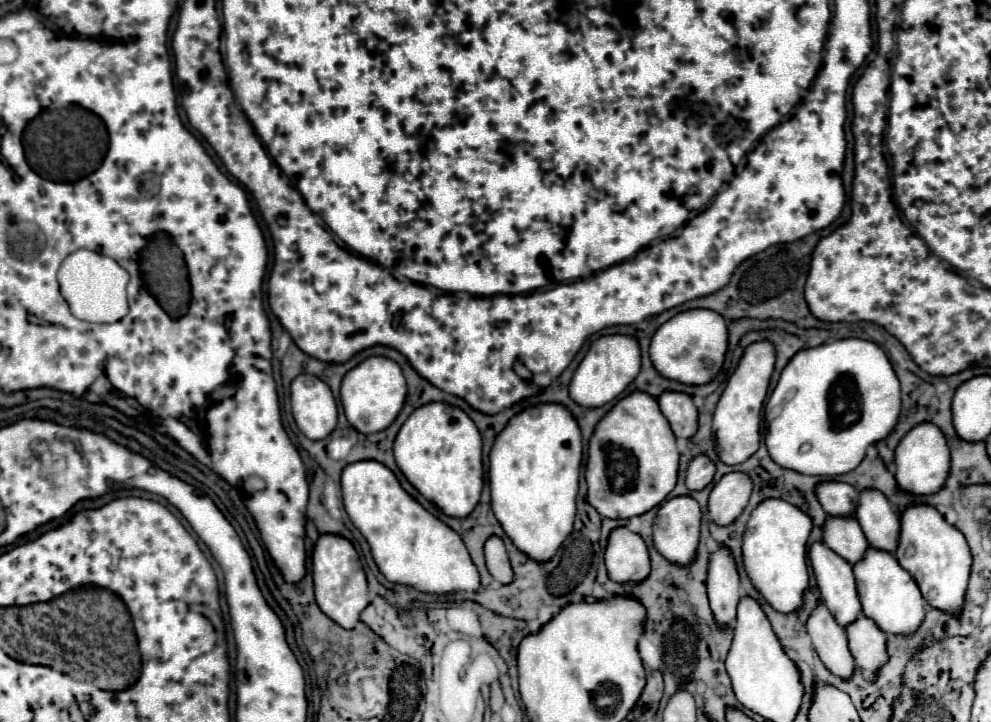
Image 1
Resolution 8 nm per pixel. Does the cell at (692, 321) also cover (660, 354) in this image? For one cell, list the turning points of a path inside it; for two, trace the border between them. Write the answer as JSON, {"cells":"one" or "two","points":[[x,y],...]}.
{"cells":"one","points":[[676,339]]}

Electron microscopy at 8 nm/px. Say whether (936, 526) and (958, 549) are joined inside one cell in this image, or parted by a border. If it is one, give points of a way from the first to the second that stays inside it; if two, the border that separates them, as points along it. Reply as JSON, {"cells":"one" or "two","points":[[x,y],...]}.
{"cells":"one","points":[[947,538]]}

